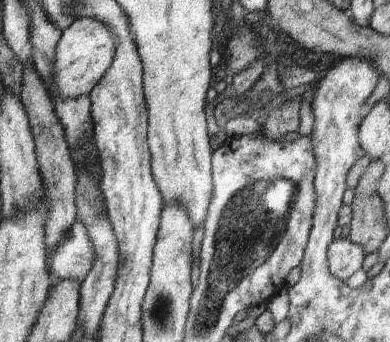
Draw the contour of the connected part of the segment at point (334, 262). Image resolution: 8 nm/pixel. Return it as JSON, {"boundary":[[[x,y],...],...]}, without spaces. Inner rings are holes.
{"boundary":[[[349,237],[333,240],[328,251],[330,272],[336,278],[347,281],[357,269],[361,269],[363,248]]]}

